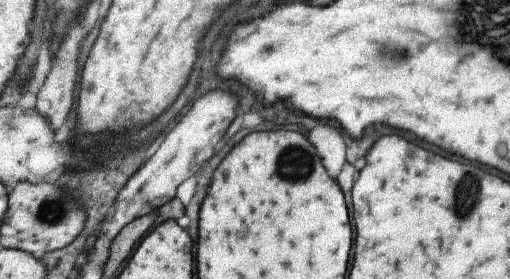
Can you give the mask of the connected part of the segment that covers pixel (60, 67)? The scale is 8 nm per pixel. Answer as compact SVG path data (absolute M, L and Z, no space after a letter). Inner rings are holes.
M78 16L78 24L66 32L58 56L52 60L52 66L42 80L36 92L34 112L42 114L48 120L52 130L58 130L66 120L66 114L72 106L72 88L74 88L74 58L78 50L78 40L84 36L84 16Z

